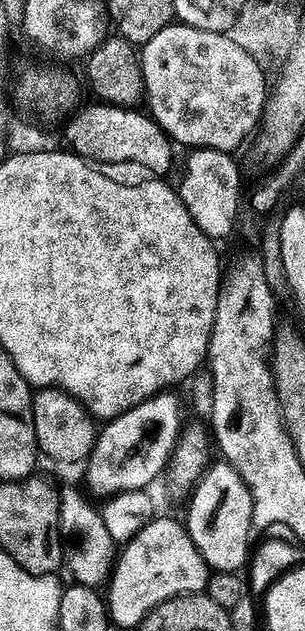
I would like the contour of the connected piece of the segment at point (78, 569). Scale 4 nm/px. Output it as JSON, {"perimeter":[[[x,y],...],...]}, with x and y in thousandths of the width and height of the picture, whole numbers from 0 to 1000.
{"perimeter":[[[236,770],[197,777],[197,856],[210,868],[207,895],[236,908],[239,924],[328,932],[367,914],[387,862],[348,838],[328,808],[275,796],[272,786]]]}

